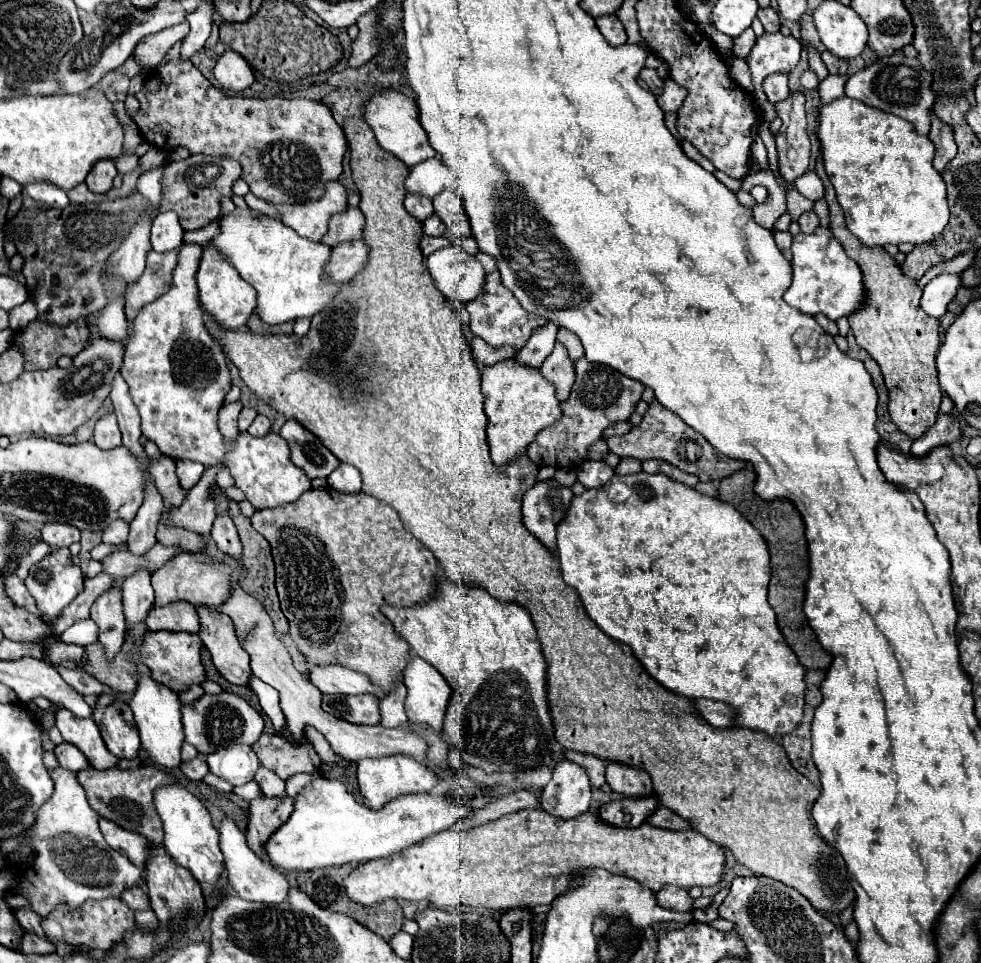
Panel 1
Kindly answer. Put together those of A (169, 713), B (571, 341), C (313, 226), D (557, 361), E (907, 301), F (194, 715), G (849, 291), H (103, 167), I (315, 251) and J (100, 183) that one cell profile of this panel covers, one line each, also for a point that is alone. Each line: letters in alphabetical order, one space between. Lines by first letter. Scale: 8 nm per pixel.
A
B
C
D
E
F
G
H J
I

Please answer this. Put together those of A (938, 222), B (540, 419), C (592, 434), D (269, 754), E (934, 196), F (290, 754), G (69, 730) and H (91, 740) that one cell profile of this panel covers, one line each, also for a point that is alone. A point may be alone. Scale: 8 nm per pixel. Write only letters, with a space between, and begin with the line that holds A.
A E
B
C
D F
G H

